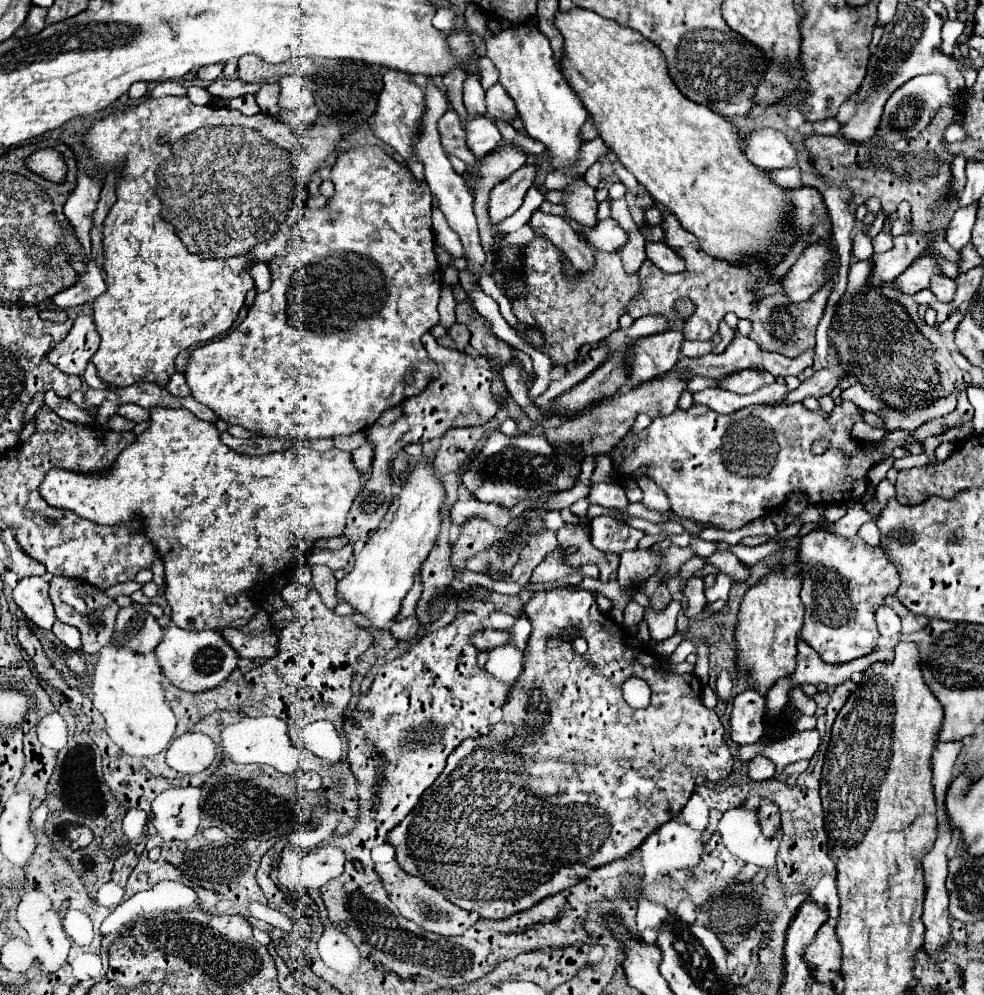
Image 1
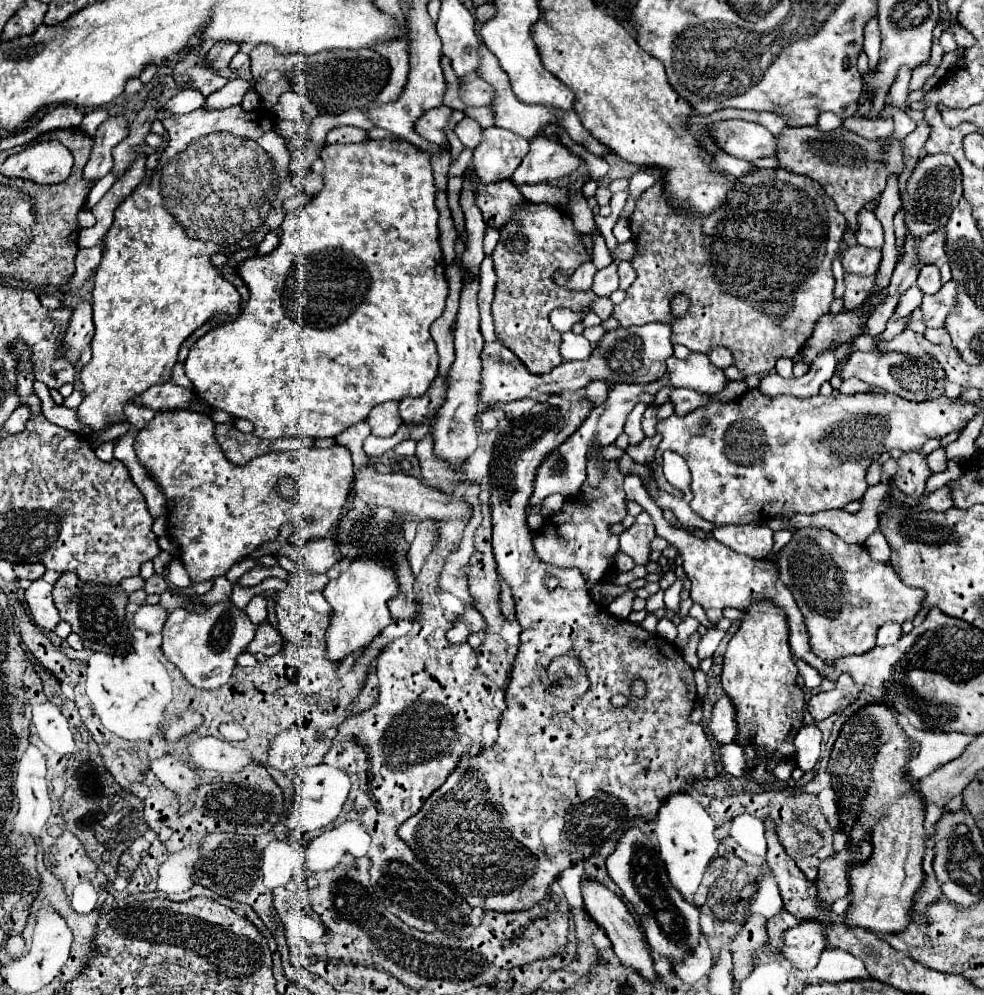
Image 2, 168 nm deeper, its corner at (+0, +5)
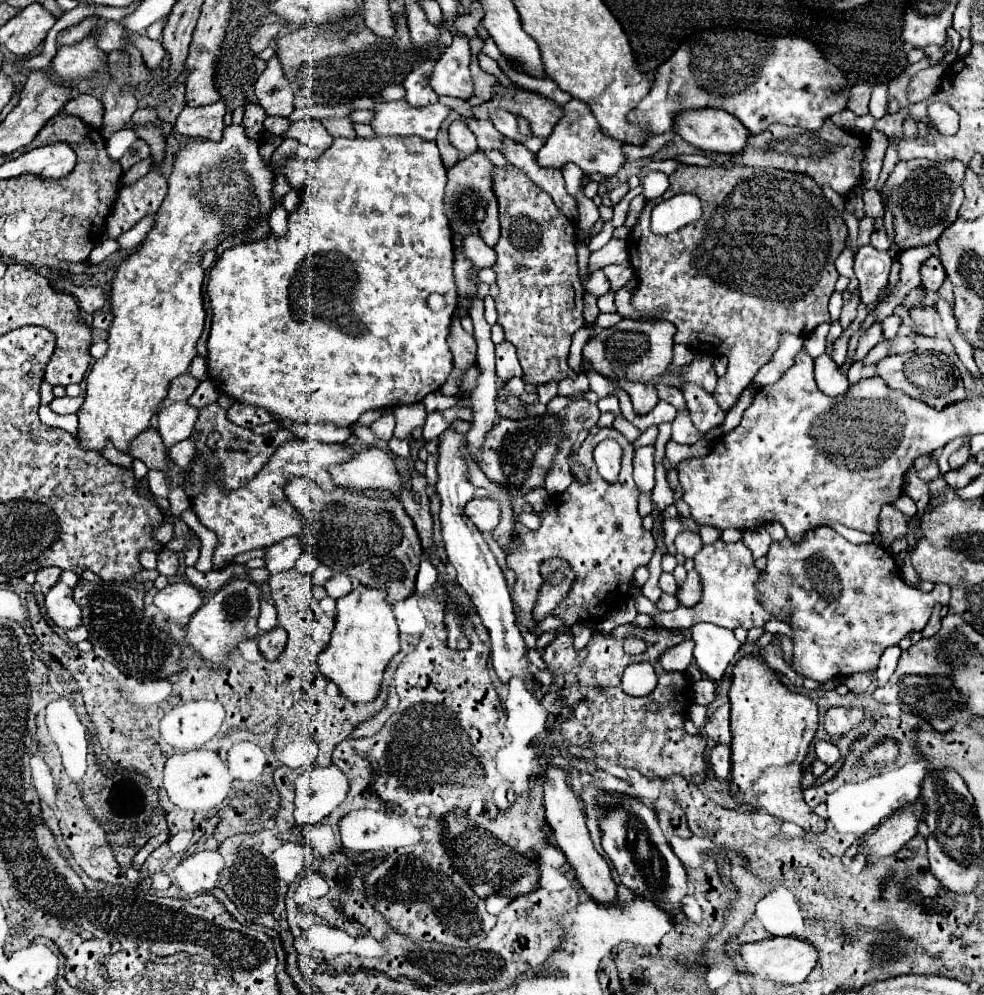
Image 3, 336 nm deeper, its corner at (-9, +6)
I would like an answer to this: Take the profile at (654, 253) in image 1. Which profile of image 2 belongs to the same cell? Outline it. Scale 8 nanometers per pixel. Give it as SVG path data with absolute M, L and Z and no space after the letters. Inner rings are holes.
M629 240L625 244L619 244L617 250L615 250L615 256L621 258L621 260L633 260L633 256L637 256L639 250L637 250L637 242Z

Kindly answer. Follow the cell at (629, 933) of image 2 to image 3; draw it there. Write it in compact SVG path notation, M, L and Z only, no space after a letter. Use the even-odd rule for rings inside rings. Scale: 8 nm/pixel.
M542 759L546 769L542 771L542 785L544 785L544 807L546 807L546 821L550 825L550 829L554 831L556 843L558 847L566 853L568 863L574 867L574 871L578 873L578 881L582 883L584 891L598 903L616 903L616 883L612 881L610 875L610 867L604 861L604 857L594 849L592 839L588 835L586 829L586 815L584 815L584 807L580 805L578 795L574 793L574 789L566 783L566 771L560 769L558 765L554 765L550 759Z

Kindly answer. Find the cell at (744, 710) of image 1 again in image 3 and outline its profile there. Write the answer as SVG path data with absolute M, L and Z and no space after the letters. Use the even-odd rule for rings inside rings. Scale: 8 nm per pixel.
M724 703L720 705L714 715L708 719L708 723L704 725L706 735L714 741L714 743L722 743L722 745L730 745L730 705Z

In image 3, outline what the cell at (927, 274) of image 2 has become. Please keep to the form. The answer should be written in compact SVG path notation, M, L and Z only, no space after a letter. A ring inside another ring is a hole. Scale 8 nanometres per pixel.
M928 257L924 263L922 263L922 269L920 269L920 279L922 279L922 287L926 291L938 291L938 287L944 283L946 279L946 273L942 269L942 263L938 257Z

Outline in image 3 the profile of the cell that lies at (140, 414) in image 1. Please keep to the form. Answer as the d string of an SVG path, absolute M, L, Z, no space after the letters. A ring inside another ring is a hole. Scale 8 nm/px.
M152 427L134 439L134 445L130 445L130 455L134 459L140 459L148 469L156 469L156 471L168 469L166 447L162 443L160 433Z

